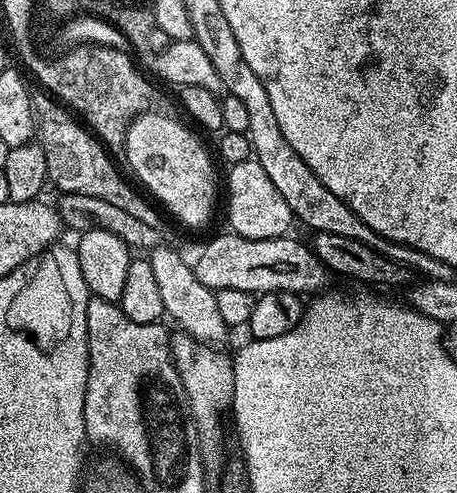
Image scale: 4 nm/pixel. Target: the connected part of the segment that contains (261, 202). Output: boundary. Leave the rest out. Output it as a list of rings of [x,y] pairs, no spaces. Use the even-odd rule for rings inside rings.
[[[253,159],[229,166],[230,174],[226,177],[226,217],[230,220],[229,228],[248,239],[276,239],[291,232],[290,224],[295,224],[294,213],[284,200],[284,195],[276,191],[272,179]]]

